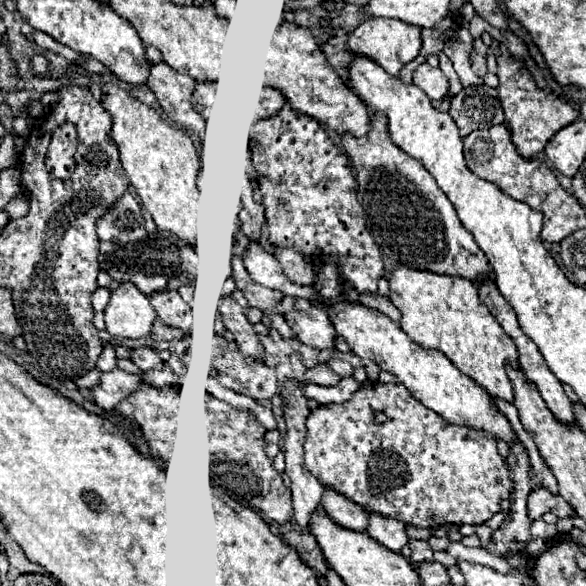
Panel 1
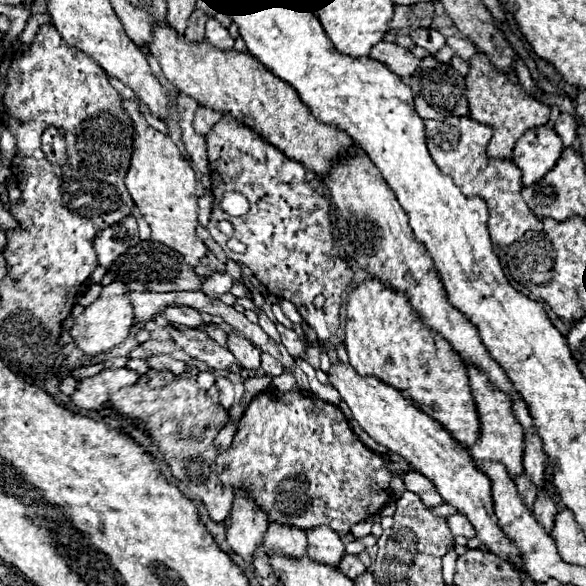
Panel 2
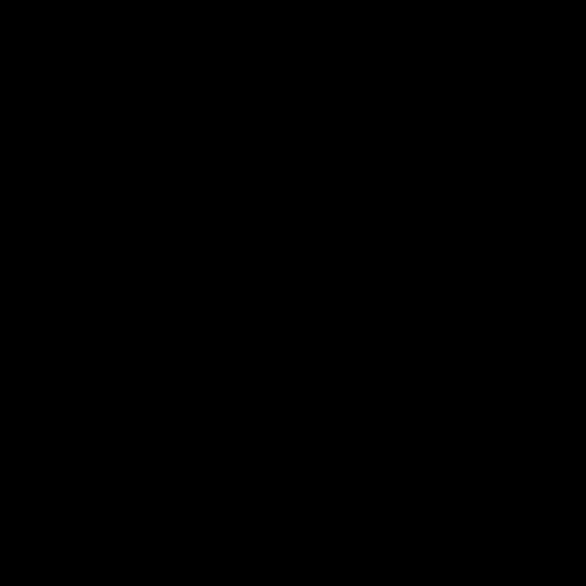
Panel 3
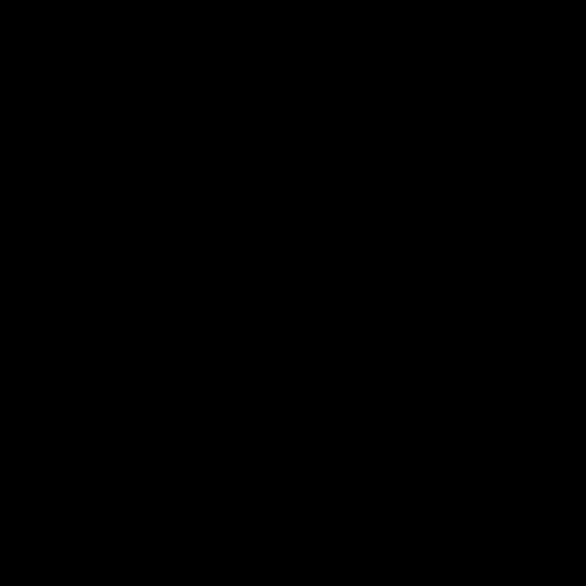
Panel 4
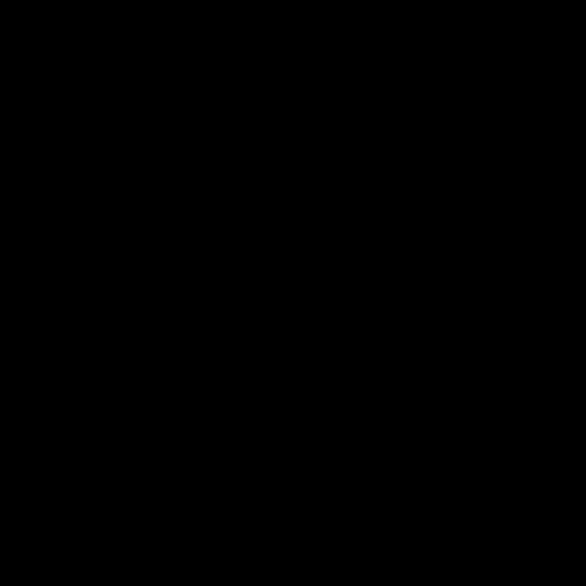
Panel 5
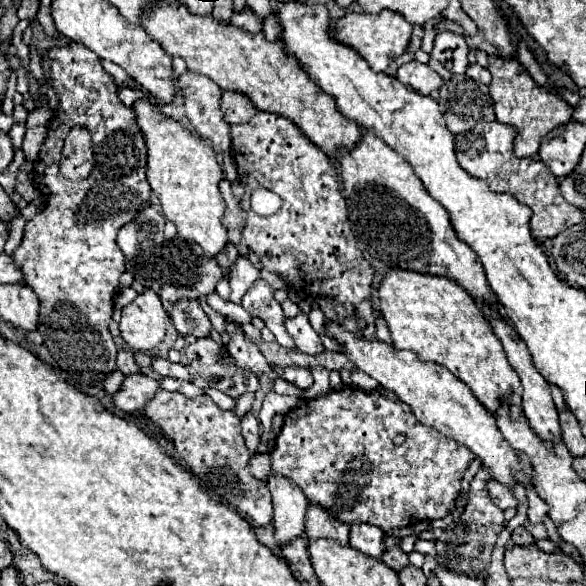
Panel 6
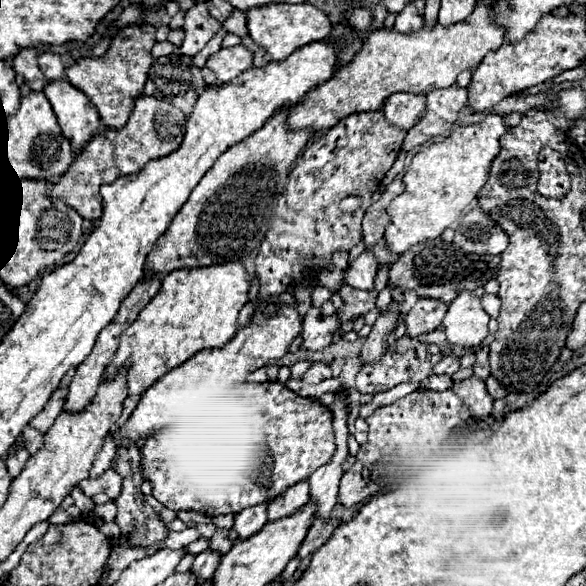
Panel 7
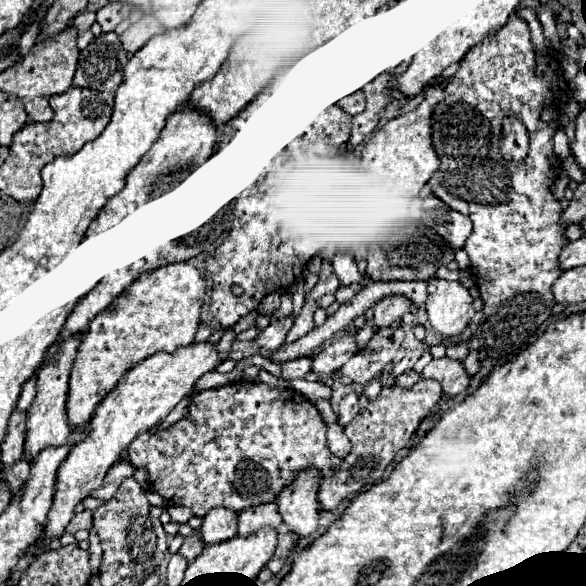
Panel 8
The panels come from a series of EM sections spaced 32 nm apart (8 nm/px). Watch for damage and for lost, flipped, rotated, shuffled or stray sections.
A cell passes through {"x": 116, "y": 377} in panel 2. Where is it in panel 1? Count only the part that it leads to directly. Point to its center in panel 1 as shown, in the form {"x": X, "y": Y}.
{"x": 116, "y": 386}

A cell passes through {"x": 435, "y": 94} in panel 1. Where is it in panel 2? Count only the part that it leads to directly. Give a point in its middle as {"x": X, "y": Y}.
{"x": 400, "y": 60}

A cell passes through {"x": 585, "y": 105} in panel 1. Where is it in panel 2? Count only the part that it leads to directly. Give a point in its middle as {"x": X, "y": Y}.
{"x": 564, "y": 126}

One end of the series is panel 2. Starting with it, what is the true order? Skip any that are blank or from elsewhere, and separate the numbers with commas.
2, 8, 6, 7, 1

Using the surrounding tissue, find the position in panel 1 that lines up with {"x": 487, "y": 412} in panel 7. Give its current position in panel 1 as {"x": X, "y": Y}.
{"x": 102, "y": 403}

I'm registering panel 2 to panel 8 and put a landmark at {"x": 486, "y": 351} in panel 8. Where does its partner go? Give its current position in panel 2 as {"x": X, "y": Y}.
{"x": 50, "y": 374}

